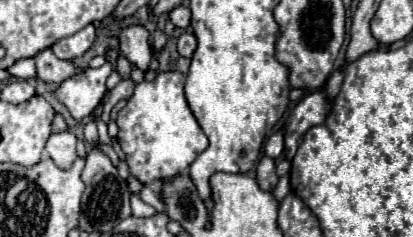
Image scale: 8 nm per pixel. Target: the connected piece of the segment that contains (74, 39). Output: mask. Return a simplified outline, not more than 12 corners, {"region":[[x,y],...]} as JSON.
{"region":[[92,24],[56,42],[52,52],[62,60],[86,54],[96,40]]}

